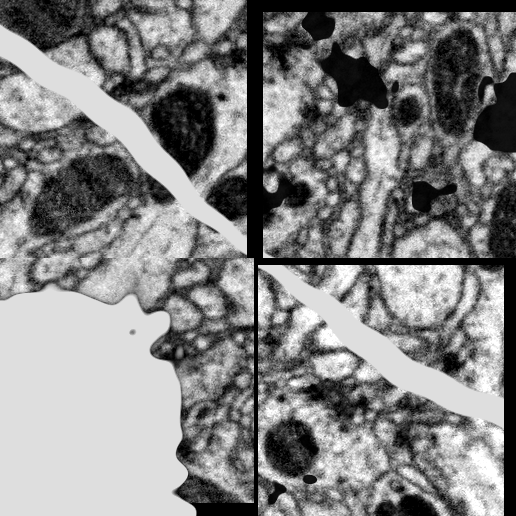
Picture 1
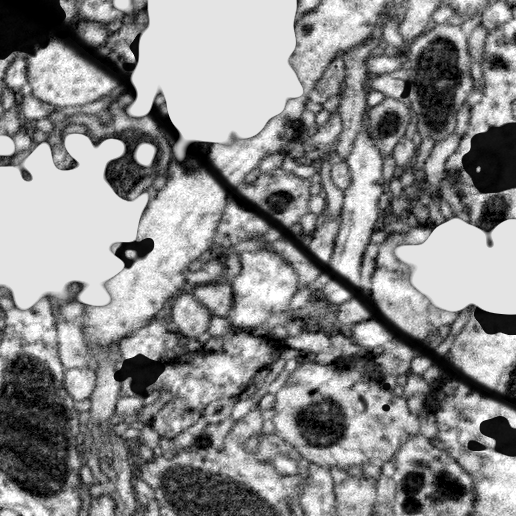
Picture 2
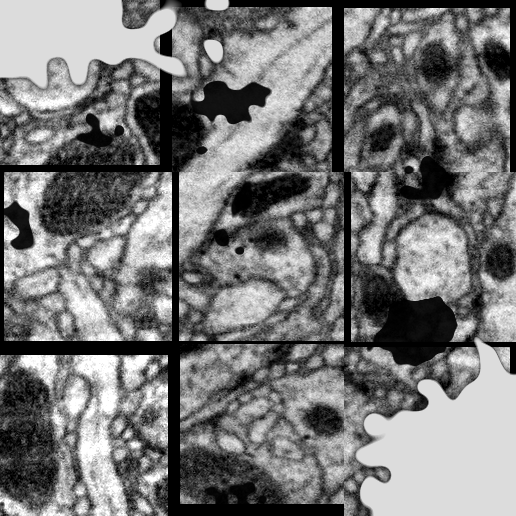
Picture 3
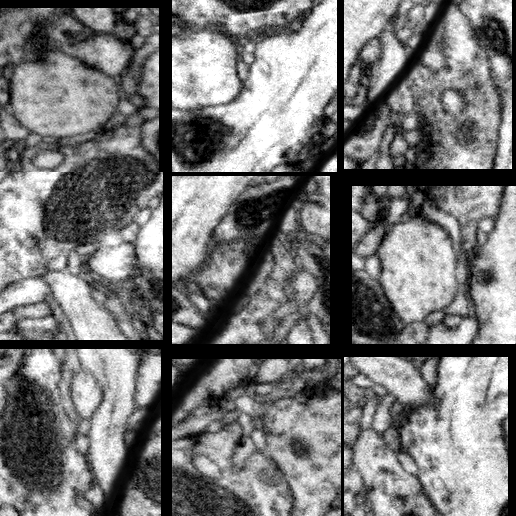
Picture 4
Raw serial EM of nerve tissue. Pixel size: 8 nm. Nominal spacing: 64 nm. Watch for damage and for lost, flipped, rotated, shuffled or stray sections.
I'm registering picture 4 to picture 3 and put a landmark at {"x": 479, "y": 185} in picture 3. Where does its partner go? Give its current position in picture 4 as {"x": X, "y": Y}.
{"x": 468, "y": 193}

